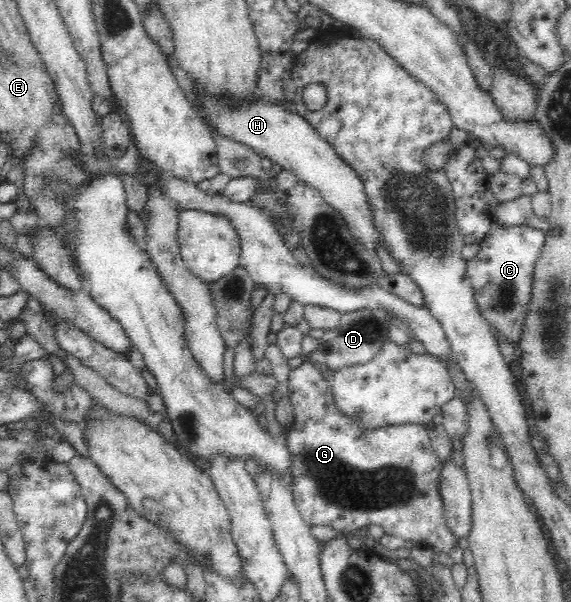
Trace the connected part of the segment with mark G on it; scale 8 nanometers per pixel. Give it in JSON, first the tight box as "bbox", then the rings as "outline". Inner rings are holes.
{"bbox":[284,360,459,554],"outline":[[[312,360],[304,361],[299,367],[290,370],[289,380],[287,382],[287,396],[291,400],[291,405],[293,405],[293,422],[285,427],[284,432],[287,435],[287,440],[284,443],[286,444],[286,450],[290,454],[291,459],[290,474],[293,475],[292,495],[298,511],[302,514],[302,519],[309,527],[319,526],[321,524],[321,526],[331,526],[336,531],[351,533],[362,529],[363,526],[371,526],[375,530],[377,529],[380,534],[394,535],[403,541],[412,541],[413,544],[425,542],[427,546],[431,546],[434,553],[448,554],[451,549],[459,546],[459,540],[451,533],[451,530],[446,525],[446,518],[443,512],[443,499],[441,499],[441,493],[439,492],[439,481],[441,481],[444,464],[437,457],[437,453],[430,442],[429,431],[424,425],[402,423],[399,425],[383,426],[373,431],[361,431],[357,427],[357,423],[351,421],[351,418],[347,418],[337,411],[330,381],[323,378],[317,363],[314,363]]]}

